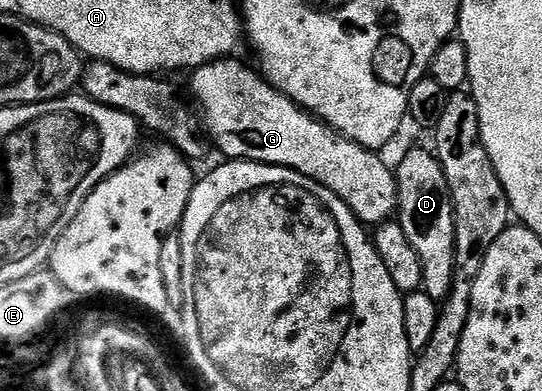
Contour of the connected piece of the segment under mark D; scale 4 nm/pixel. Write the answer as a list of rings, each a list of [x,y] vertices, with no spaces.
[[[415,148],[407,152],[394,169],[395,195],[397,197],[397,223],[405,230],[405,238],[413,242],[413,250],[417,250],[417,258],[421,258],[423,271],[422,291],[427,292],[436,302],[446,300],[451,281],[455,278],[455,211],[451,205],[451,191],[445,178],[445,170],[434,151]]]

